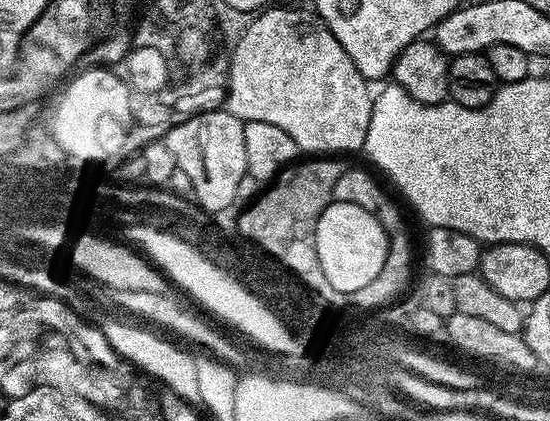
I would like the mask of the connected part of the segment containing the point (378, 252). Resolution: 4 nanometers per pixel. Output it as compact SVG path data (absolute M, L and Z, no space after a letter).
M332 201L315 226L315 248L321 261L318 274L331 291L353 293L365 289L381 273L387 256L387 234L383 226L357 201Z

